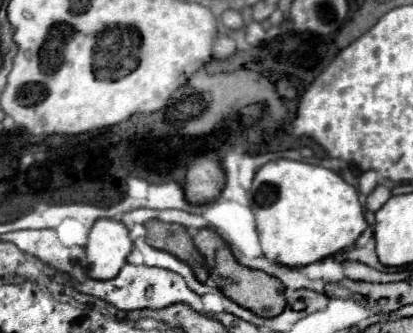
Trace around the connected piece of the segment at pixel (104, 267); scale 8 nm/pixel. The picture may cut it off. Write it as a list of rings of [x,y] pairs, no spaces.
[[[115,219],[95,221],[85,251],[91,269],[89,275],[93,279],[113,279],[131,253],[127,227]]]

